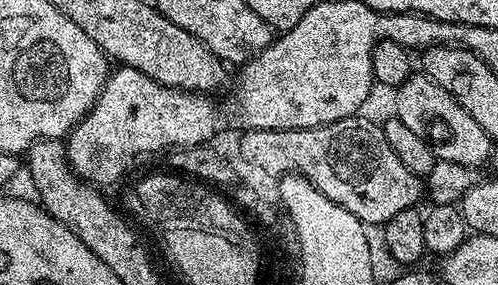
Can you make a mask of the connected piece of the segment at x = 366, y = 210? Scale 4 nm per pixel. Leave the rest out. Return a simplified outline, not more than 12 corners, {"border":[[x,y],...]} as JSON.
{"border":[[365,114],[242,131],[243,158],[304,174],[366,226],[420,205]]}

